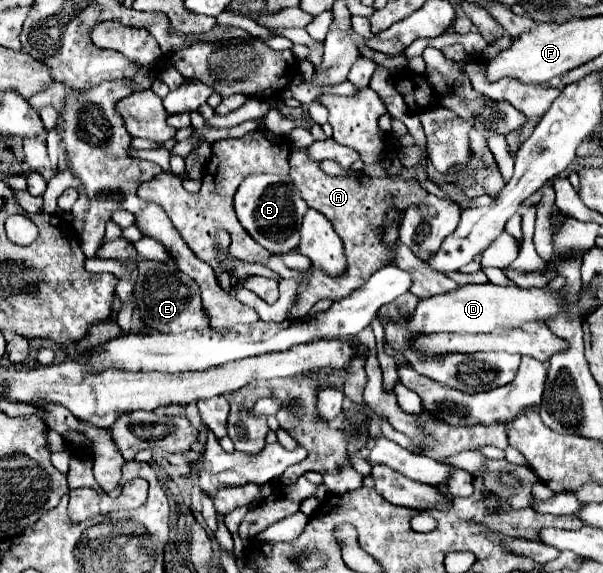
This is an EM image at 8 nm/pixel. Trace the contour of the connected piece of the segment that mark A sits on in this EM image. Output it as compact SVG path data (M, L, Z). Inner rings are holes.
M292 150L292 154L290 154L292 184L298 188L302 200L310 208L316 208L334 224L336 234L344 242L344 256L346 256L348 266L340 276L328 276L320 270L310 270L306 284L300 288L296 300L290 308L288 320L306 316L310 312L310 308L322 298L338 300L342 296L348 296L350 292L360 288L360 284L364 284L364 280L368 280L368 276L372 276L372 272L376 272L376 268L386 266L394 260L394 250L384 248L380 242L380 228L384 224L384 214L392 206L396 206L398 210L404 212L408 208L408 204L420 202L426 196L426 192L418 186L416 180L404 180L400 176L400 172L404 168L400 164L400 160L390 156L390 158L384 158L382 166L386 170L384 178L328 176L326 172L320 170L318 162L310 162L306 158L304 150Z

